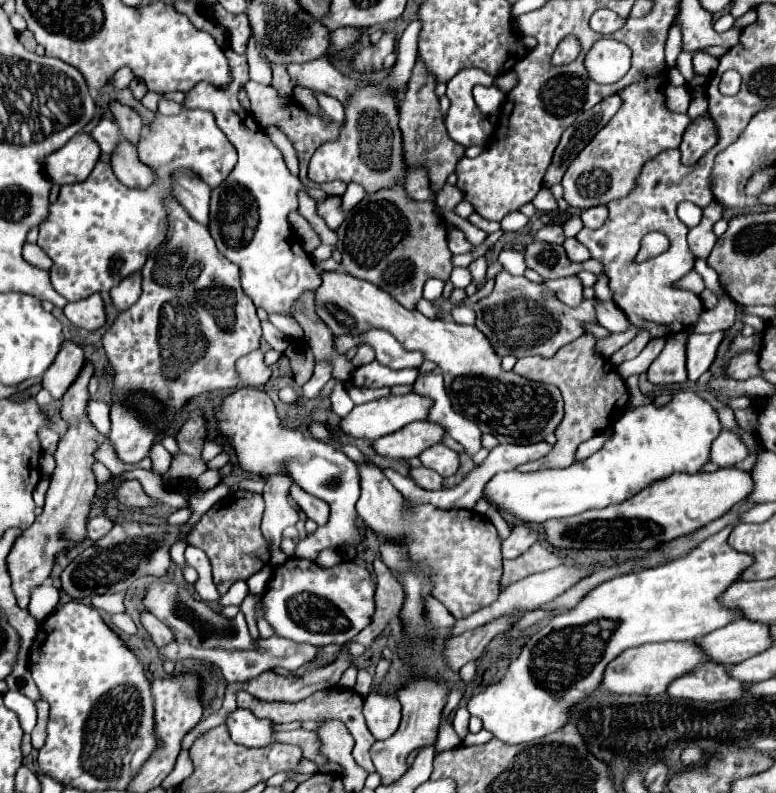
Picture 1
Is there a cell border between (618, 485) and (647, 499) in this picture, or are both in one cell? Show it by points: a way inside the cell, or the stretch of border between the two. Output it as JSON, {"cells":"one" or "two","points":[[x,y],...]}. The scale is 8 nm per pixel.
{"cells":"two","points":[[587,510],[605,508],[609,505],[623,502],[630,496],[634,496],[634,494],[647,488],[652,482],[667,478],[676,472]]}

